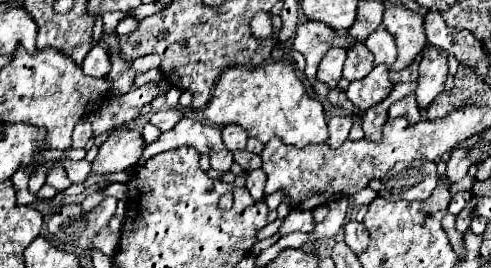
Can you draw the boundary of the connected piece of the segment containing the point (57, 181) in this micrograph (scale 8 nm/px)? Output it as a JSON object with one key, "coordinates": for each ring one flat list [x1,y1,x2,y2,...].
{"coordinates":[[53,166,51,172,47,174,47,184,51,184,57,192,63,192,63,190,67,190,71,186,71,180,67,178,67,174,63,172,61,166]]}

